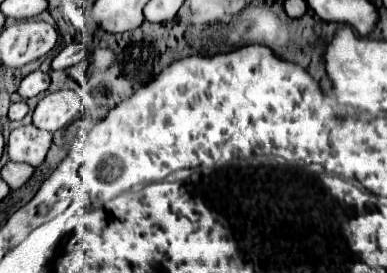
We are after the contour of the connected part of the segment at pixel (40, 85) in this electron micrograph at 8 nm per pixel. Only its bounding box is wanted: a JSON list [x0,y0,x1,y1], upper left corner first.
[18,71,50,99]

